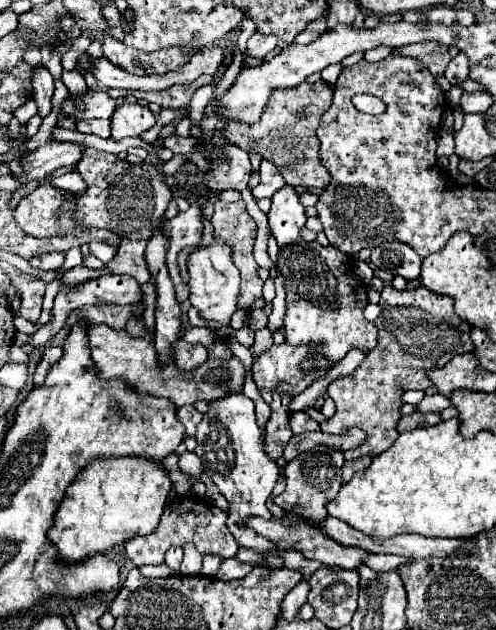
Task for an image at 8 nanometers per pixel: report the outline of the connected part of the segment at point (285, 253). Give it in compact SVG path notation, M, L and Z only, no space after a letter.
M301 241L301 243L295 243L295 247L291 245L291 247L281 247L281 249L279 249L277 269L279 269L279 273L285 277L285 291L287 291L287 315L285 315L285 321L283 321L285 331L287 331L287 343L291 343L291 345L301 345L301 343L323 343L323 345L325 345L325 355L329 357L331 363L341 361L341 359L347 355L347 351L349 351L351 347L361 347L361 349L365 349L365 351L371 351L371 349L375 347L375 343L377 343L377 327L375 327L371 321L367 321L367 319L363 317L363 309L365 309L365 305L367 305L367 293L365 293L363 283L359 281L359 277L357 277L355 271L353 271L353 265L351 265L353 257L357 257L357 255L347 255L347 253L343 253L343 251L339 251L337 247L331 247L331 245L323 247L323 245L319 245L317 241L311 241L311 243L303 243L303 241Z

